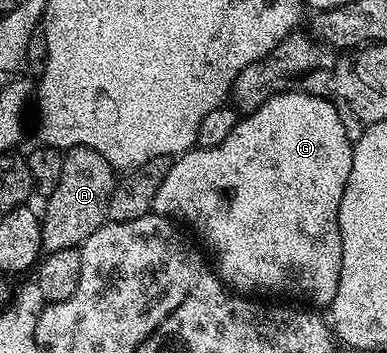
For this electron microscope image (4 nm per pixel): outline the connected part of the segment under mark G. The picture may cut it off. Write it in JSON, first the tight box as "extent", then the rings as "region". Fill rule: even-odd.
{"extent":[153,92,354,310],"region":[[[284,92],[275,94],[263,102],[253,112],[242,115],[238,119],[235,130],[227,134],[227,139],[219,142],[219,146],[210,148],[194,147],[192,150],[176,157],[170,163],[167,178],[163,178],[163,186],[155,193],[153,212],[159,216],[186,220],[201,235],[200,243],[213,251],[211,264],[221,283],[237,294],[257,294],[253,292],[270,292],[270,297],[298,296],[298,301],[317,310],[330,307],[339,290],[339,274],[343,266],[343,238],[339,230],[339,202],[343,202],[343,190],[347,190],[347,178],[351,178],[351,162],[353,161],[354,141],[349,140],[349,132],[345,129],[346,117],[339,111],[338,105],[325,96],[312,96],[310,92]]]}

